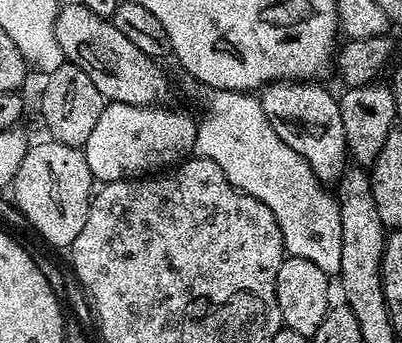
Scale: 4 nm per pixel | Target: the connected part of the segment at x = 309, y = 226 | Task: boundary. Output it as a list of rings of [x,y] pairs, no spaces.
[[[177,62],[165,64],[164,70],[179,85],[202,103],[206,99],[206,116],[197,120],[198,132],[193,154],[199,159],[216,161],[224,169],[224,177],[232,181],[236,189],[264,201],[280,225],[287,256],[295,255],[304,261],[312,261],[327,277],[337,276],[340,269],[340,209],[338,200],[312,173],[308,161],[292,149],[272,129],[262,108],[262,100],[249,91],[216,89],[201,83]]]

